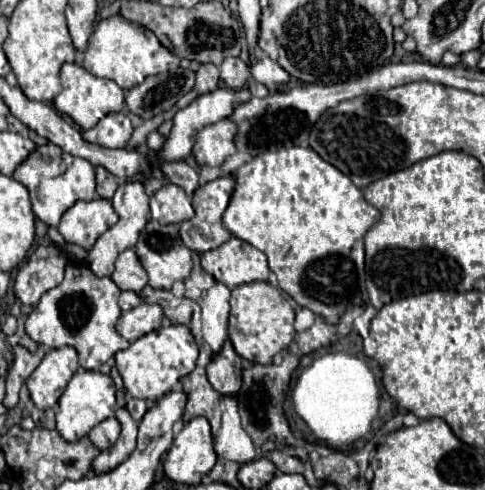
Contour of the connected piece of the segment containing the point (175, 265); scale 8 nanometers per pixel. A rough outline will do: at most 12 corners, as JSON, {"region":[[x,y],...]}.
{"region":[[149,220],[135,246],[149,286],[191,274],[177,224]]}

